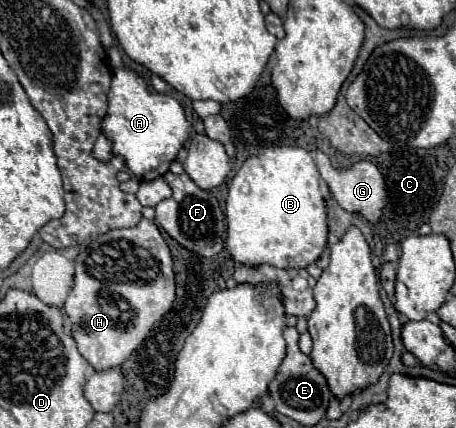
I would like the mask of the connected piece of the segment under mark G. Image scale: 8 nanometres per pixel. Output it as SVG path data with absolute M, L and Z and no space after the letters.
M316 151L316 163L318 163L318 171L322 175L322 179L326 181L326 185L330 187L332 197L338 201L338 205L348 211L348 213L356 213L362 219L366 219L368 223L378 223L382 217L382 207L386 207L388 203L388 193L386 193L386 183L384 177L380 173L380 169L370 163L370 161L358 161L348 169L336 169L332 167L330 159Z

